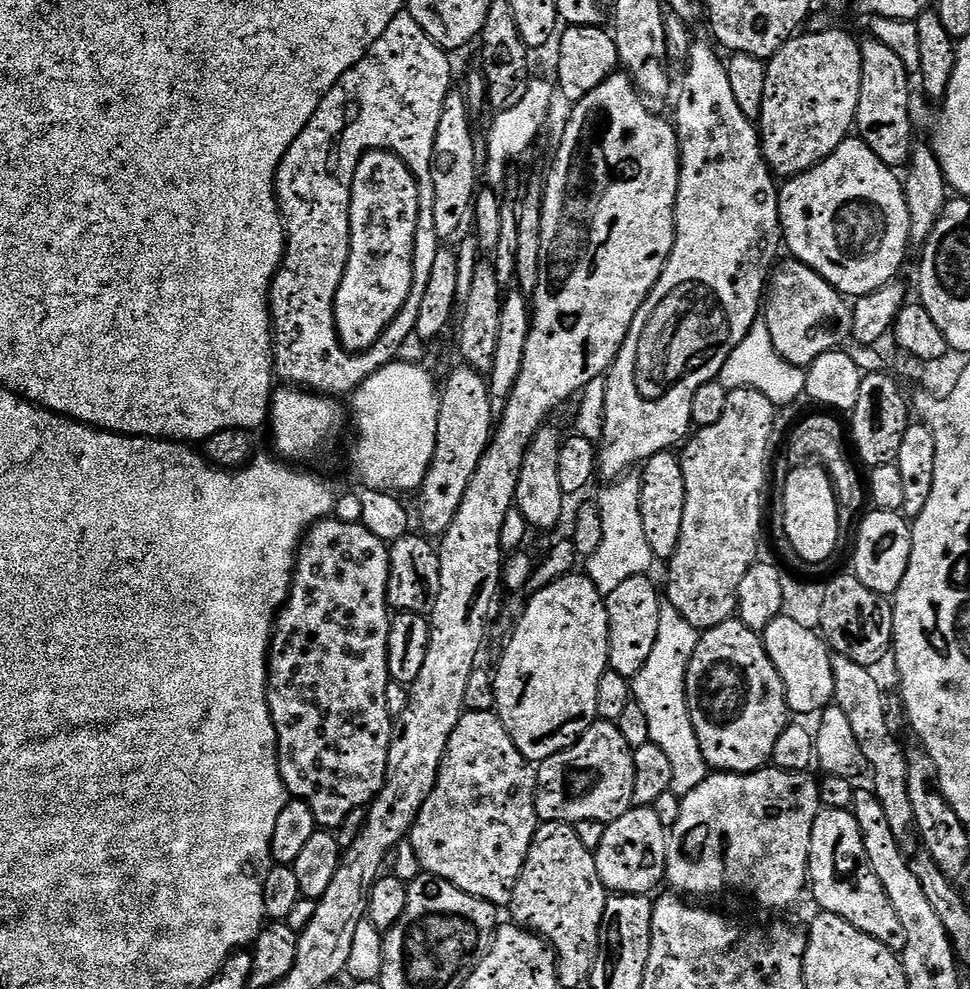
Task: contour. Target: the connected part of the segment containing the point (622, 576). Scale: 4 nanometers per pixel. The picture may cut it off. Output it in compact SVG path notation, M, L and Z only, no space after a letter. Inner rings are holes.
M625 474L619 480L603 485L597 497L599 512L602 514L602 541L598 550L585 559L585 575L594 582L600 596L614 592L627 578L647 575L655 557L645 537L641 516L641 482L637 475Z

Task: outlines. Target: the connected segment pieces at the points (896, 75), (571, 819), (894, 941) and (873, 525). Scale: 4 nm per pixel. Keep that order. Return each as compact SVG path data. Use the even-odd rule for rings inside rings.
M865 39L861 43L860 53L862 54L862 90L858 98L855 131L858 133L859 139L864 140L866 146L870 146L870 150L874 150L874 154L878 154L878 158L882 158L882 162L886 162L888 168L903 169L912 159L914 147L914 139L912 140L912 92L908 89L910 75L897 54L894 54L889 47L884 46L876 39Z
M597 719L590 725L586 734L582 734L567 748L550 758L539 761L536 773L536 815L544 822L563 822L576 825L583 820L602 822L605 826L613 820L622 818L633 808L634 798L634 749L622 736L622 730L616 722Z
M821 807L814 818L808 855L808 882L810 896L812 892L819 911L838 914L838 918L846 918L846 922L870 934L870 938L878 938L878 942L893 952L903 953L906 930L902 930L902 922L898 922L898 914L894 906L890 906L890 898L886 898L886 890L882 890L882 882L878 882L870 866L870 858L866 858L862 830L858 830L858 822L849 809Z
M872 510L859 521L854 539L856 539L856 553L852 556L852 564L856 567L853 568L854 574L862 582L862 586L874 590L879 596L891 597L898 590L906 574L906 566L910 562L912 529L909 521L900 512Z

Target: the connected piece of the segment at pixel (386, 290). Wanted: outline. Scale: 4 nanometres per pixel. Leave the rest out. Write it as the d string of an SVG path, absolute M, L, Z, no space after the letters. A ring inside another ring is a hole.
M373 150L361 156L356 173L352 179L352 197L350 198L350 246L348 247L348 261L346 270L340 279L340 285L336 291L336 300L332 303L332 313L336 319L337 337L340 339L342 348L347 352L364 353L368 348L374 346L379 340L396 315L399 314L412 290L412 247L416 237L416 227L420 217L420 188L416 185L416 175L404 164L403 159L394 152L381 152Z

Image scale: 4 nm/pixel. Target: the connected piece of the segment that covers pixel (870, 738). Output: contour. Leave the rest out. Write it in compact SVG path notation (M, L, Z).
M833 655L832 669L834 670L835 707L846 714L850 727L858 737L858 746L862 746L862 754L866 754L866 762L872 776L871 791L876 793L878 802L882 802L886 819L902 845L911 845L914 840L913 832L914 809L910 807L910 782L908 781L908 758L905 745L896 741L892 728L888 725L888 708L884 705L884 688L876 681L876 672L866 666L858 666L845 656Z

